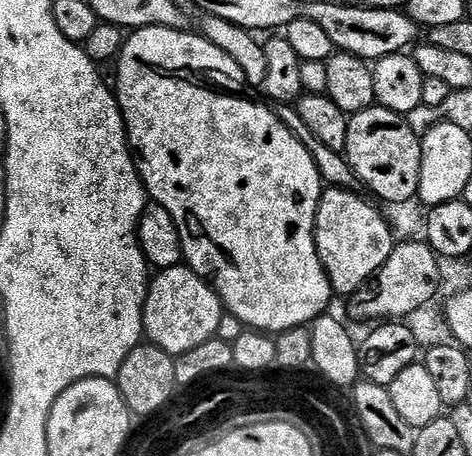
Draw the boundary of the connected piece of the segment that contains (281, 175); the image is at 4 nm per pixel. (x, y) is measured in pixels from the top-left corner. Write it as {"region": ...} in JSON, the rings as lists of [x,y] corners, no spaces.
{"region":[[[142,27],[139,31],[131,31],[126,36],[123,44],[122,51],[117,56],[117,62],[119,64],[119,83],[117,88],[117,98],[119,101],[119,108],[123,111],[123,120],[127,126],[127,142],[131,144],[131,149],[134,158],[137,160],[137,166],[139,168],[139,175],[143,178],[143,186],[147,188],[147,194],[154,202],[159,203],[169,212],[169,217],[173,217],[173,225],[177,225],[177,233],[181,237],[181,249],[183,250],[183,263],[190,267],[193,273],[197,273],[202,279],[207,280],[211,284],[212,289],[219,295],[220,301],[222,301],[226,314],[237,317],[243,322],[244,328],[254,329],[257,332],[264,333],[278,333],[280,331],[288,331],[294,327],[306,327],[315,322],[320,315],[324,314],[328,310],[327,307],[333,300],[333,292],[331,289],[331,282],[329,277],[325,273],[325,269],[321,265],[319,260],[319,254],[317,253],[317,245],[315,244],[315,218],[317,217],[317,205],[321,201],[323,192],[325,190],[325,184],[321,176],[317,173],[317,165],[313,165],[313,157],[309,157],[309,149],[307,143],[304,140],[299,140],[273,112],[272,108],[268,106],[266,102],[258,103],[255,99],[246,99],[243,96],[244,84],[241,82],[243,79],[242,69],[240,69],[233,61],[229,54],[223,52],[217,45],[211,44],[203,35],[194,33],[190,35],[190,30],[184,29],[178,31],[177,29],[165,29],[164,27]]]}

